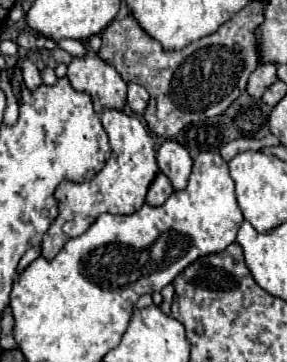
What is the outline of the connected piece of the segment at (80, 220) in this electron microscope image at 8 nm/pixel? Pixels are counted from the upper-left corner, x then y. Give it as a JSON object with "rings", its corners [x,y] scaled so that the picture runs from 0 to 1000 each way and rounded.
{"rings":[[[366,301],[352,318],[359,351],[380,373],[380,395],[394,406],[394,428],[359,461],[352,478],[338,478],[317,500],[268,506],[268,500],[220,500],[199,517],[199,555],[213,561],[213,588],[171,627],[171,638],[150,655],[143,699],[164,715],[185,715],[213,682],[268,649],[289,649],[345,594],[359,588],[415,588],[415,594],[456,594],[484,583],[505,561],[505,539],[554,483],[554,456],[540,434],[540,395],[533,378],[498,340],[484,318],[443,318],[422,301]]]}

